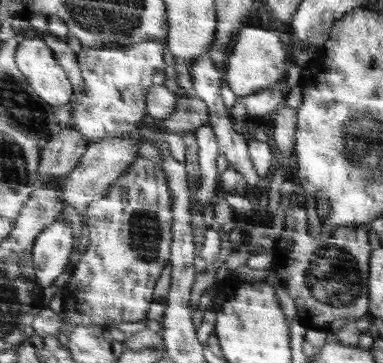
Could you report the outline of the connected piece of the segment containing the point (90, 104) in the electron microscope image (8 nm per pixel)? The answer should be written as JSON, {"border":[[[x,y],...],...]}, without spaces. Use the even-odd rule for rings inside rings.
{"border":[[[144,41],[129,46],[110,46],[110,48],[84,48],[77,53],[78,65],[84,79],[84,96],[71,106],[71,123],[84,137],[88,144],[98,144],[100,141],[112,139],[112,137],[124,137],[134,132],[140,126],[142,117],[147,115],[146,95],[150,87],[164,83],[164,61],[162,61],[162,49],[165,41]]]}

